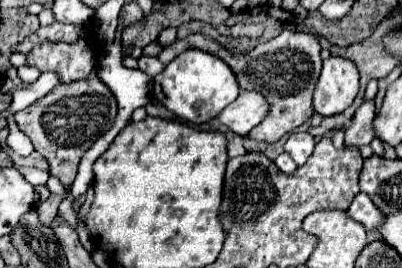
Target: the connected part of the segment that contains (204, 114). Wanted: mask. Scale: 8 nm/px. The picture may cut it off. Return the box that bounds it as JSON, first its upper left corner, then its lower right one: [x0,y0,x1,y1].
[153,50,239,124]

